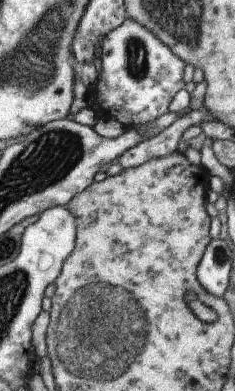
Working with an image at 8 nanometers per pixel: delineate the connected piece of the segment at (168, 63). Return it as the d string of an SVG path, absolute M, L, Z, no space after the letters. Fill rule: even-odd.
M129 18L105 34L100 50L101 70L88 101L97 119L117 120L125 128L147 124L167 113L171 98L185 86L182 77L186 63L159 42L151 30Z

